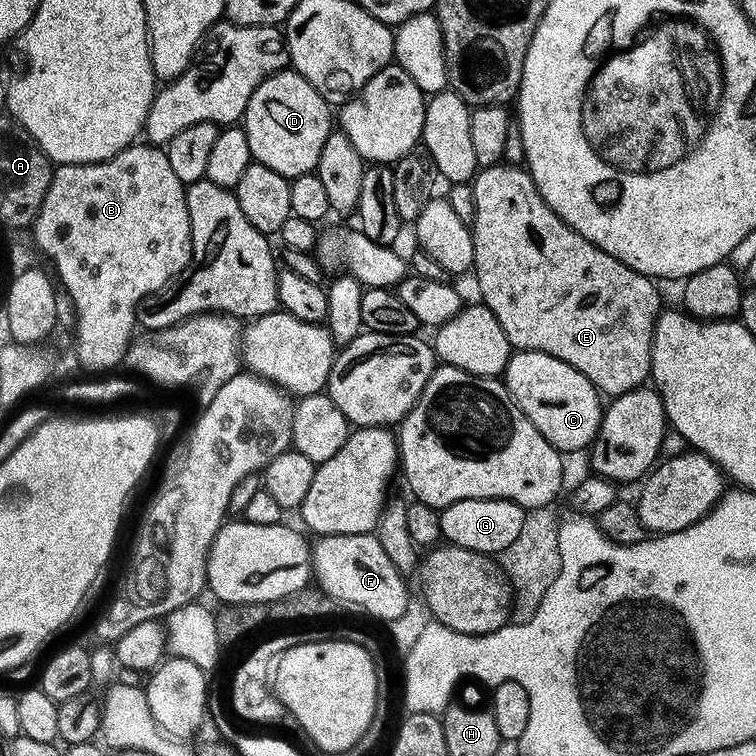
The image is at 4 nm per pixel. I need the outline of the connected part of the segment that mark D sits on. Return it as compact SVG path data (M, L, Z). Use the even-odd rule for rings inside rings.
M285 70L270 74L270 78L250 94L242 121L253 161L270 166L270 170L282 174L289 182L297 176L315 173L322 145L334 130L334 112L328 109L328 104L326 97L299 72Z

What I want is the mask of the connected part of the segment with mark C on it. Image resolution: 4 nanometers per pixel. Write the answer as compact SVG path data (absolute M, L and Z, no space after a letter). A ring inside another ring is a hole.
M513 351L507 366L504 367L502 382L508 387L512 401L520 407L522 414L526 414L526 418L530 418L530 422L534 422L534 426L540 431L542 438L546 438L546 442L553 444L559 452L579 448L587 449L596 439L602 415L601 393L590 382L590 378L586 378L586 374L574 370L574 366L562 362L562 358L554 358L545 352Z

